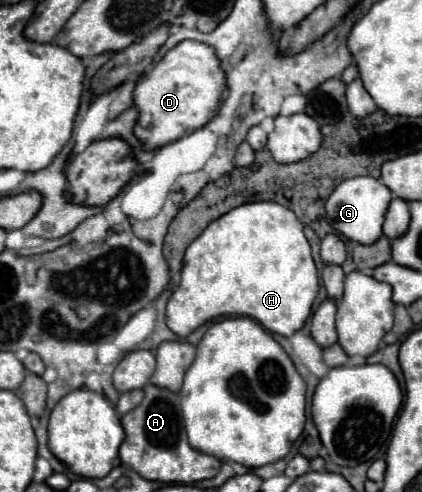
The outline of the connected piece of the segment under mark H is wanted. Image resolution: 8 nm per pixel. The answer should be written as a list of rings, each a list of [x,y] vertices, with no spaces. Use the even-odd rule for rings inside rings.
[[[272,201],[244,203],[212,221],[186,249],[182,281],[174,289],[166,307],[168,327],[184,339],[210,319],[222,315],[246,315],[262,323],[270,333],[290,337],[300,331],[310,317],[312,303],[318,295],[318,271],[310,253],[310,243],[302,229],[302,223],[290,209]]]

